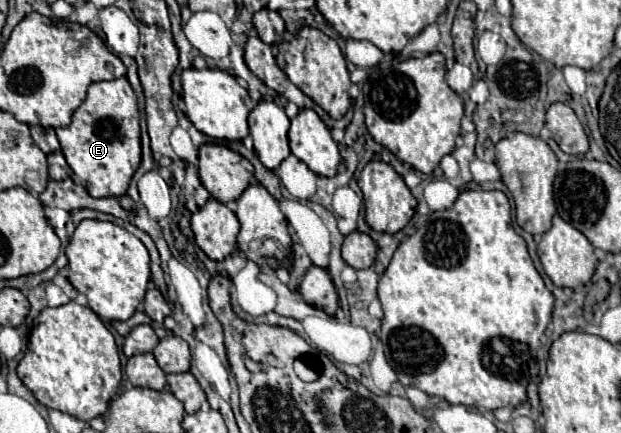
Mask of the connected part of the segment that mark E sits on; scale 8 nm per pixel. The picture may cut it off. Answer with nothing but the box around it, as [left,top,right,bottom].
[55,78,141,198]

